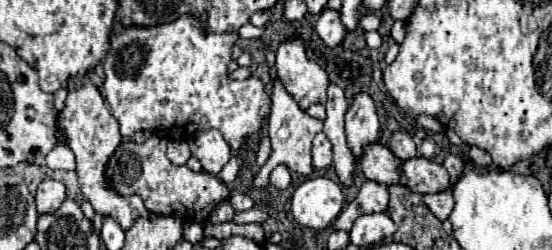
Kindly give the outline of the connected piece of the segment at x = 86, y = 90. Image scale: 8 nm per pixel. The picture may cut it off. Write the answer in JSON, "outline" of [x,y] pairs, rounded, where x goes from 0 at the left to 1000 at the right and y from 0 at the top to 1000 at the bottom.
{"outline":[[[149,336],[138,368],[123,376],[120,432],[109,448],[109,512],[123,552],[123,584],[138,616],[138,688],[145,712],[149,776],[163,800],[170,840],[188,872],[203,864],[221,904],[221,920],[232,920],[246,872],[268,872],[272,848],[264,840],[254,784],[214,784],[192,728],[192,648],[214,592],[221,544],[210,472],[199,456],[192,400],[170,336]]]}

